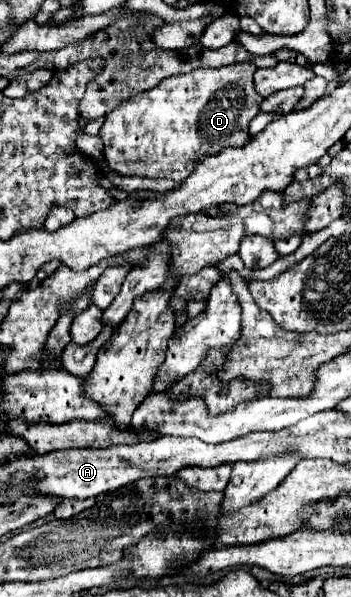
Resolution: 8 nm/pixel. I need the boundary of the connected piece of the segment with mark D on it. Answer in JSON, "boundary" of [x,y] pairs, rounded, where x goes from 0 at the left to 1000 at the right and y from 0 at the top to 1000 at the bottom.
{"boundary":[[[664,106],[635,116],[556,116],[544,122],[481,129],[459,136],[442,149],[419,156],[390,156],[373,169],[350,169],[339,183],[316,186],[299,196],[288,229],[299,240],[299,266],[316,283],[345,293],[390,293],[390,296],[430,296],[430,300],[499,300],[521,303],[556,283],[561,270],[578,263],[624,256],[641,246],[692,246],[715,236],[704,219],[709,203],[738,193],[738,176],[749,162],[726,156],[721,142],[721,106]]]}

